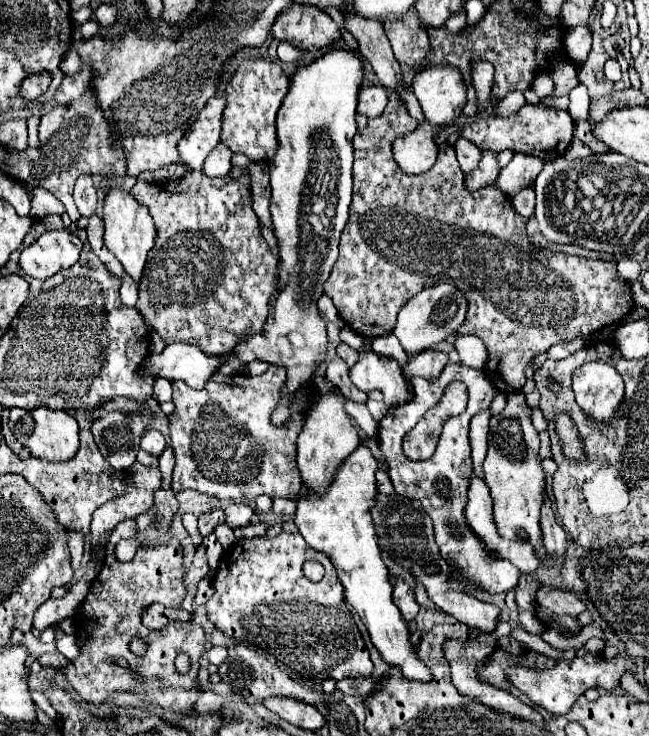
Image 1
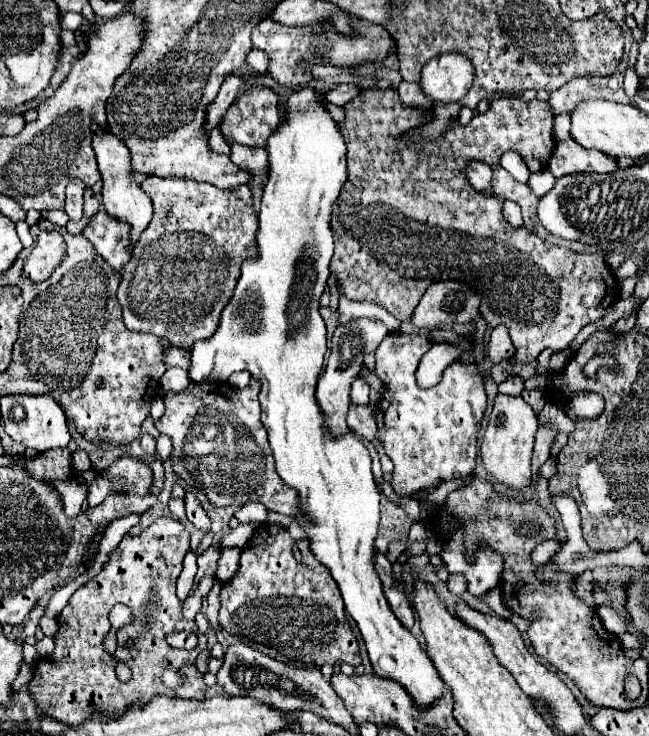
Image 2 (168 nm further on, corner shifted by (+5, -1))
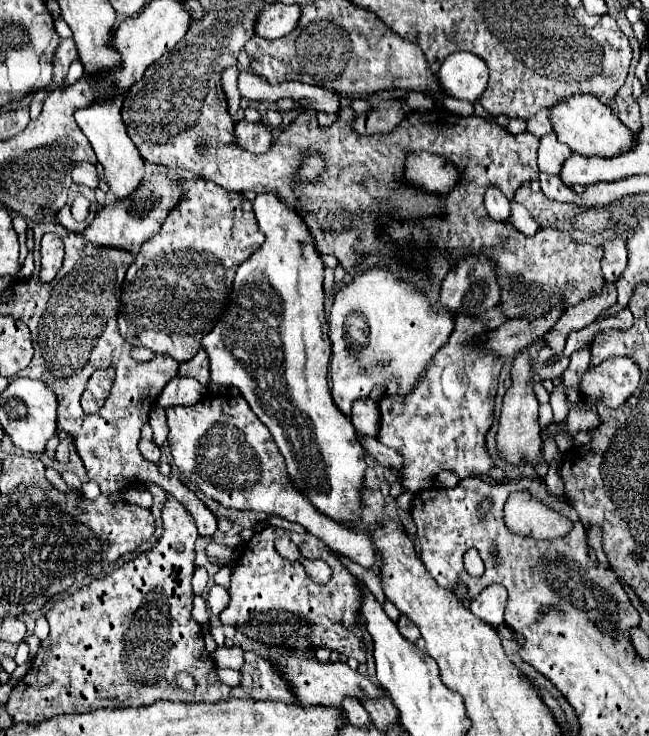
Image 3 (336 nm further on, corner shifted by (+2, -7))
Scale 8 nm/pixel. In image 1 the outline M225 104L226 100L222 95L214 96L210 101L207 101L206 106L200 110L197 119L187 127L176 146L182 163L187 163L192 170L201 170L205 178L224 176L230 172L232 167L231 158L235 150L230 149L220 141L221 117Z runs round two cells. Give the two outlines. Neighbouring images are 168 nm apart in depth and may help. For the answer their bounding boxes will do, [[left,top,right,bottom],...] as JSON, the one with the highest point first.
[[176,95,225,171],[202,141,235,178]]

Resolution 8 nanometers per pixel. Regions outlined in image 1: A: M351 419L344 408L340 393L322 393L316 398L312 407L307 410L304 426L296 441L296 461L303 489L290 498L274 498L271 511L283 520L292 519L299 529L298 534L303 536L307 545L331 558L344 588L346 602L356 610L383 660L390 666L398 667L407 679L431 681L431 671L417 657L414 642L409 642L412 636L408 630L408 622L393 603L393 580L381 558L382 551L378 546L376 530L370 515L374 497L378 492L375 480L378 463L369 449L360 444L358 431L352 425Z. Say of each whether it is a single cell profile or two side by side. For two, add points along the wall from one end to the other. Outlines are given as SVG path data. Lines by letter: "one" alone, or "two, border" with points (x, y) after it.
A: two, border (360, 444), (341, 463), (324, 493), (309, 492), (298, 502), (292, 519)

